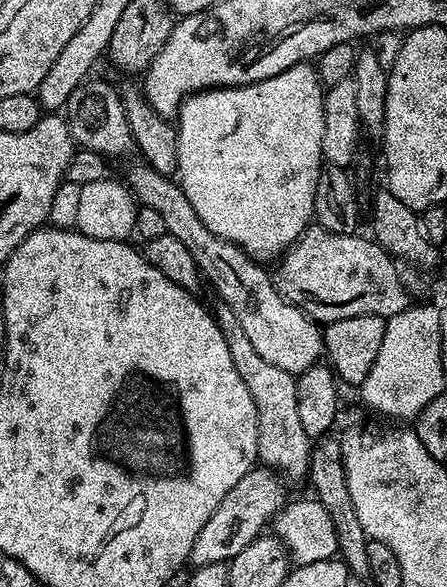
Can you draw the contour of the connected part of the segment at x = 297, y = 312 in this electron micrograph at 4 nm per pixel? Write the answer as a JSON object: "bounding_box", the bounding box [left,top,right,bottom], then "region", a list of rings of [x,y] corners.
{"bounding_box":[127,163,325,374],"region":[[[144,163],[133,165],[129,169],[129,177],[127,176],[127,184],[130,193],[141,205],[147,207],[155,207],[155,211],[159,211],[159,215],[163,218],[166,234],[174,236],[191,251],[191,256],[195,259],[201,270],[204,280],[209,281],[209,285],[218,293],[220,304],[231,307],[231,311],[239,319],[239,324],[243,327],[243,332],[247,334],[262,359],[267,363],[272,363],[275,367],[281,368],[291,374],[302,373],[307,371],[307,367],[318,364],[322,360],[325,352],[325,339],[323,329],[318,322],[312,321],[299,307],[295,307],[290,301],[277,290],[274,278],[271,276],[264,264],[258,263],[253,258],[248,257],[242,249],[235,243],[231,243],[227,239],[223,239],[219,235],[215,235],[215,231],[209,231],[203,219],[199,219],[199,215],[195,215],[195,207],[191,207],[187,195],[181,190],[180,184],[176,180],[167,179],[162,173],[156,173],[152,167]]]}

